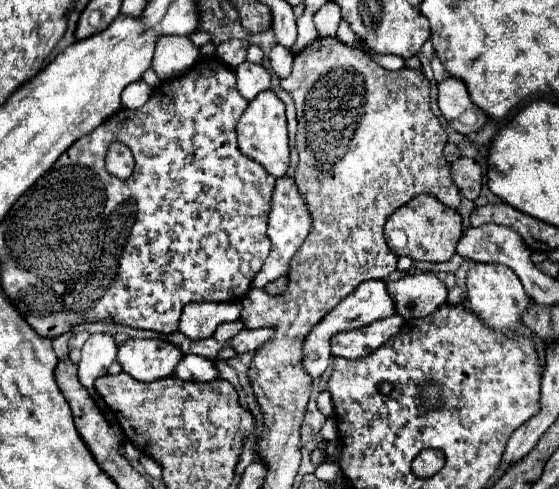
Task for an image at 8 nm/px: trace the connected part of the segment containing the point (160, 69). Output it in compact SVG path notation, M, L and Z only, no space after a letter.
M163 36L157 40L155 56L153 56L153 70L161 80L175 78L179 74L189 72L199 58L199 48L191 44L189 38L183 36Z

